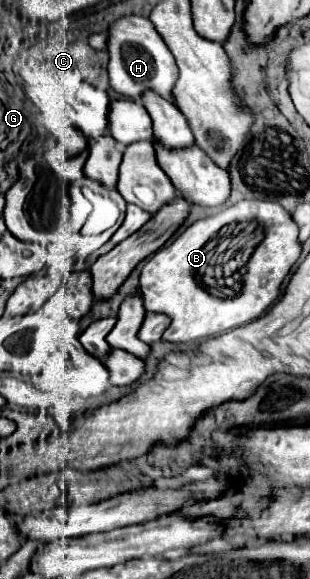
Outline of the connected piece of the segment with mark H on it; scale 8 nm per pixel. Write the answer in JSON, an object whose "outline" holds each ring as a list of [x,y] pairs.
{"outline":[[[125,16],[117,20],[109,28],[109,80],[111,88],[119,92],[125,98],[131,98],[135,102],[141,102],[143,92],[153,90],[165,100],[171,100],[175,104],[175,98],[171,96],[171,88],[175,88],[175,80],[179,76],[175,68],[175,58],[171,56],[171,50],[155,30],[149,18],[141,16]]]}

